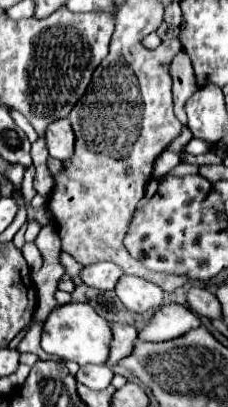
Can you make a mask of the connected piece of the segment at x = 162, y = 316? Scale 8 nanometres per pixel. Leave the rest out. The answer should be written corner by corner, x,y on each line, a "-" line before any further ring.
163,304
153,312
151,320
139,330
137,340
141,342
167,342
185,336
189,330
201,326
199,316
185,304

